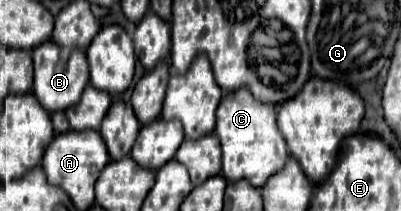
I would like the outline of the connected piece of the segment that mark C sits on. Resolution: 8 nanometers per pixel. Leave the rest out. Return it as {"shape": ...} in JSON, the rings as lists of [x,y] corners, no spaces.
{"shape":[[[242,86],[220,100],[214,132],[222,142],[222,174],[226,180],[234,182],[246,178],[252,186],[260,188],[286,164],[288,148],[276,126],[276,108],[252,98],[248,86]]]}

